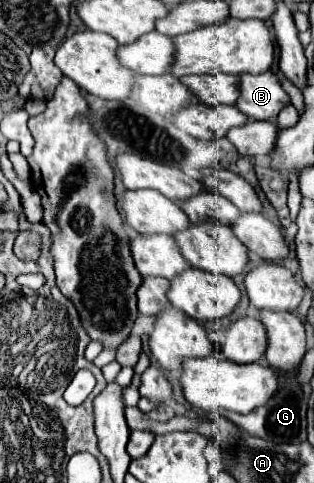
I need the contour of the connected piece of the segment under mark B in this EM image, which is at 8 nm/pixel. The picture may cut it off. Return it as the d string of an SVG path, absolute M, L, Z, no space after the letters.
M272 71L260 75L240 75L240 97L236 107L248 115L248 119L274 119L288 103L288 93L282 89Z

